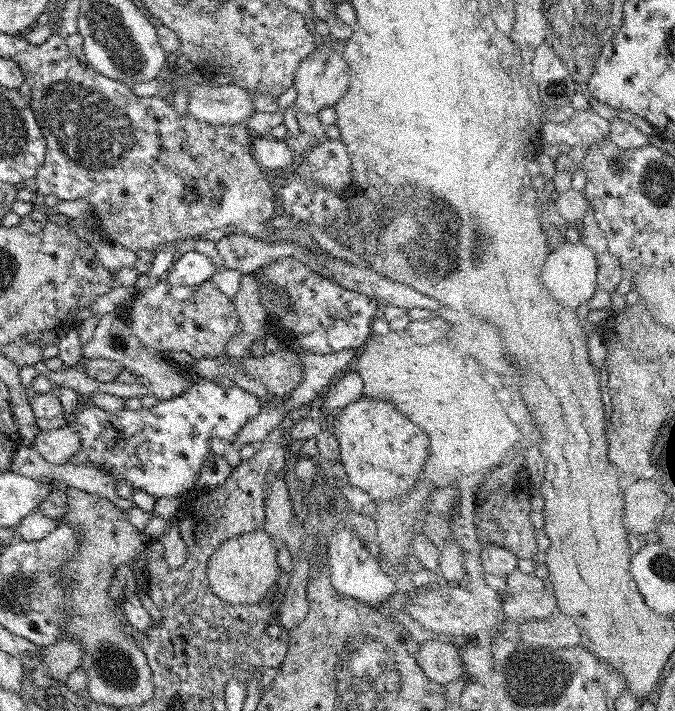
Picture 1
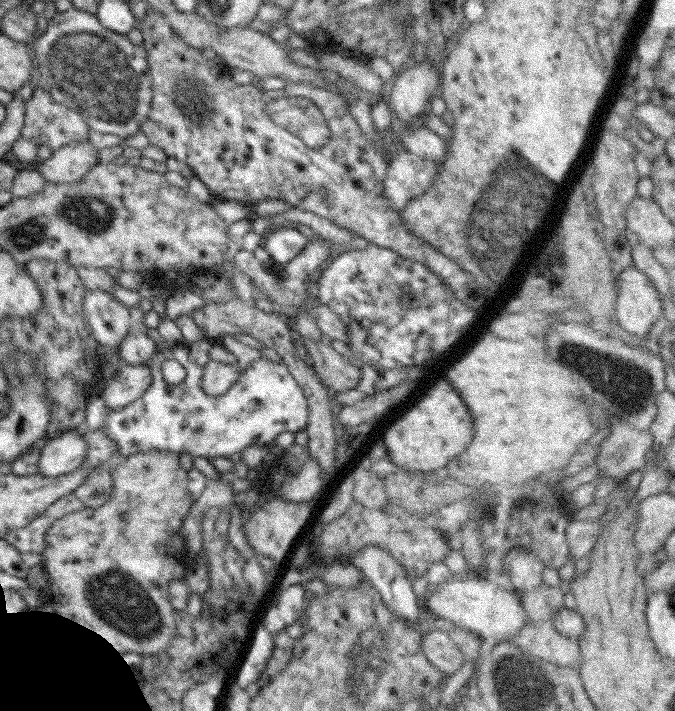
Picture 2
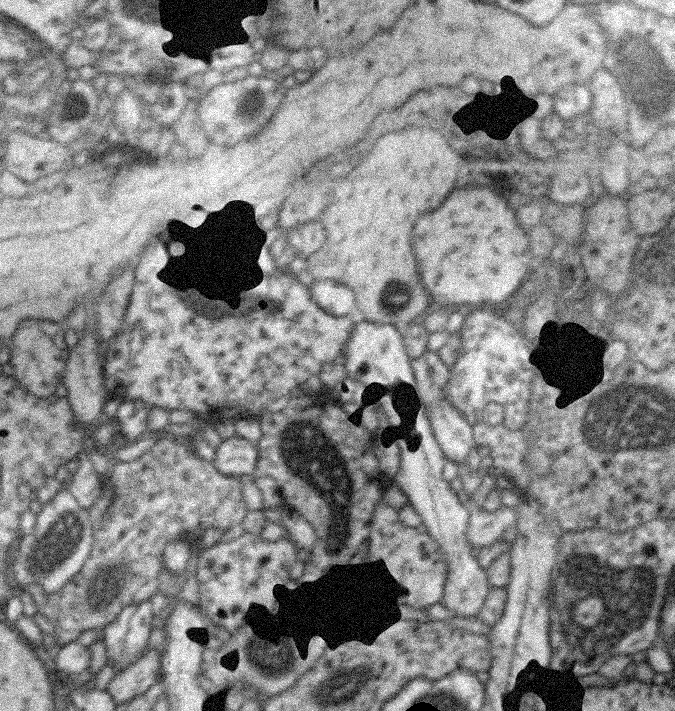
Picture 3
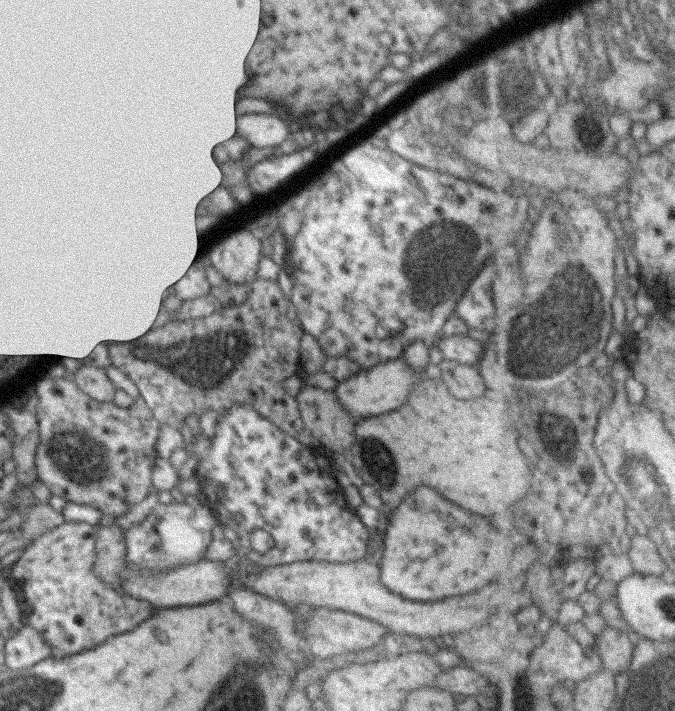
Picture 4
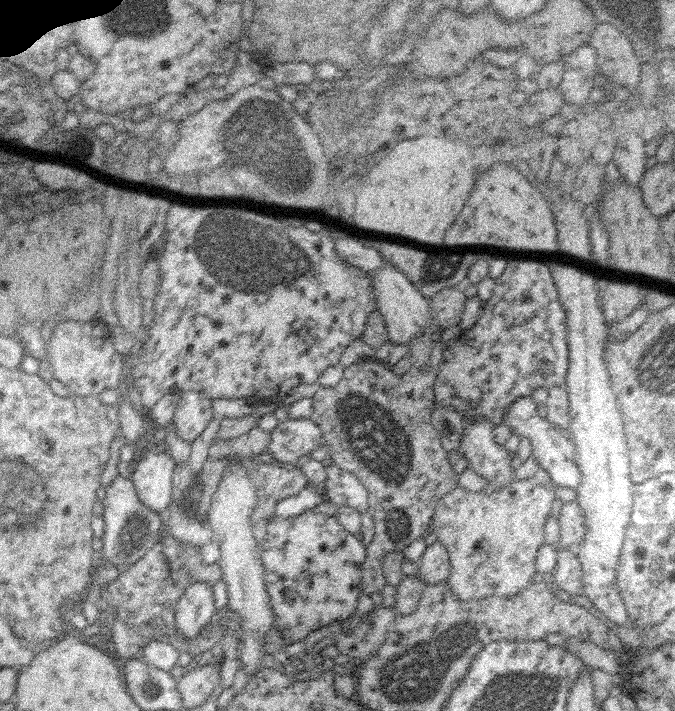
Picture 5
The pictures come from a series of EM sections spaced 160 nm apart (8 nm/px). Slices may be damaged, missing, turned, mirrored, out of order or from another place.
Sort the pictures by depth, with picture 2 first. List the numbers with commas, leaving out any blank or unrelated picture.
2, 1, 3, 5, 4

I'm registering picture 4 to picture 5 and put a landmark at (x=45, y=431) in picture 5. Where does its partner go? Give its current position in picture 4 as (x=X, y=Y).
(x=330, y=67)

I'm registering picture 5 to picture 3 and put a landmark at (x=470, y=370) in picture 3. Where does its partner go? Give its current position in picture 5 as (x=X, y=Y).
(x=513, y=325)

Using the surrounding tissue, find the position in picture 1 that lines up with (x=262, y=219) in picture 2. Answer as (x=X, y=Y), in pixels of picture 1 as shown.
(x=166, y=250)

